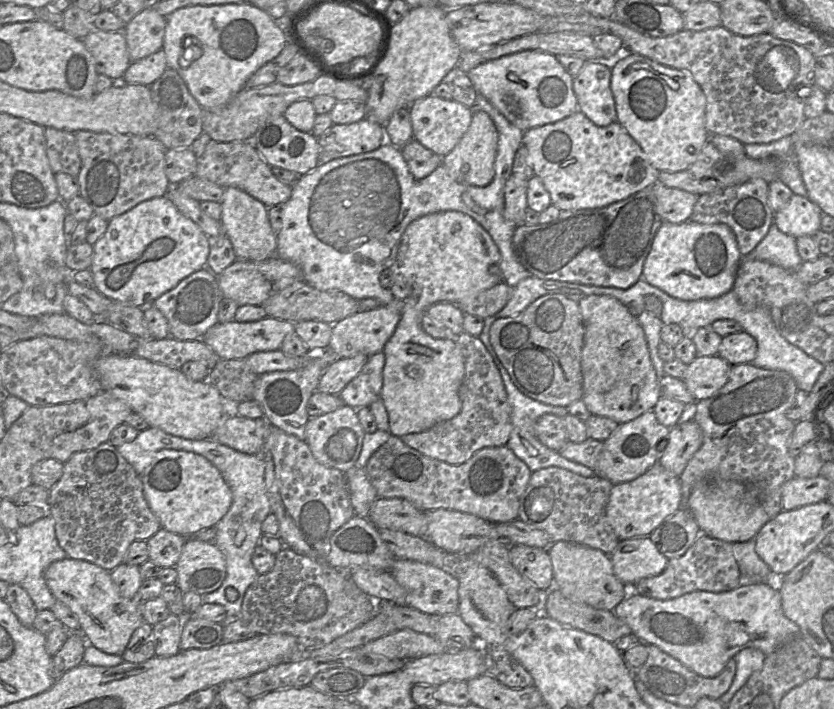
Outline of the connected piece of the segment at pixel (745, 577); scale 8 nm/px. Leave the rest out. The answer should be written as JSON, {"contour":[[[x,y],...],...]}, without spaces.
{"contour":[[[755,539],[732,543],[740,571],[740,585],[773,581],[769,566],[755,550]]]}

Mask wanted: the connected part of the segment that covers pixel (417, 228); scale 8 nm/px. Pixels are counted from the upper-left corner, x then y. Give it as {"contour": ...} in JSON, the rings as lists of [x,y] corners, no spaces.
{"contour":[[[463,212],[427,214],[407,226],[395,269],[407,283],[408,296],[395,332],[382,351],[385,364],[380,398],[388,412],[391,435],[423,432],[460,412],[459,388],[465,375],[462,351],[454,338],[429,336],[422,328],[422,317],[435,303],[470,304],[479,293],[499,284],[500,262],[500,251],[490,234]]]}

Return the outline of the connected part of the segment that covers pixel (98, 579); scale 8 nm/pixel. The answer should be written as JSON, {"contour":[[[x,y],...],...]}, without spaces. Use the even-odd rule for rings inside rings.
{"contour":[[[67,557],[55,561],[46,568],[44,578],[54,597],[77,615],[80,632],[88,644],[107,654],[122,656],[133,632],[144,622],[143,602],[121,596],[111,572],[85,560]]]}

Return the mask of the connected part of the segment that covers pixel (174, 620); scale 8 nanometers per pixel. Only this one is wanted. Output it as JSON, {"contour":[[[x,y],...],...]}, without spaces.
{"contour":[[[170,613],[165,620],[152,626],[155,638],[155,656],[173,656],[181,651],[180,640],[184,620],[185,617]]]}

